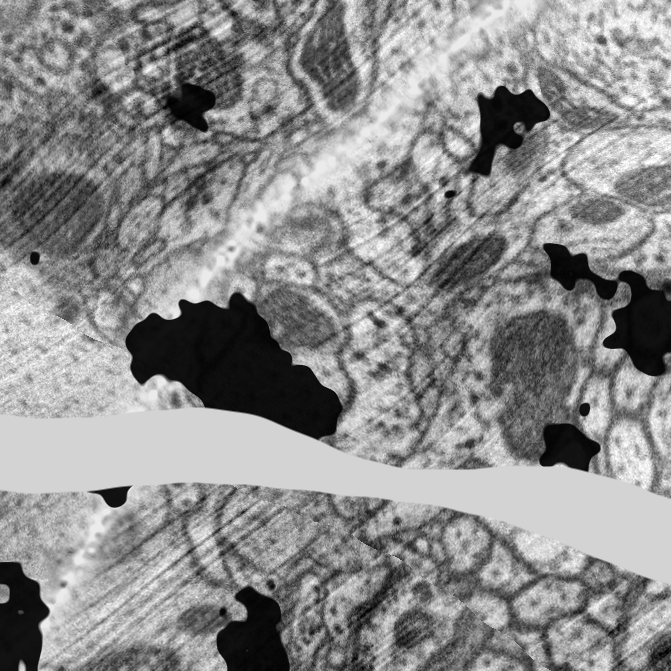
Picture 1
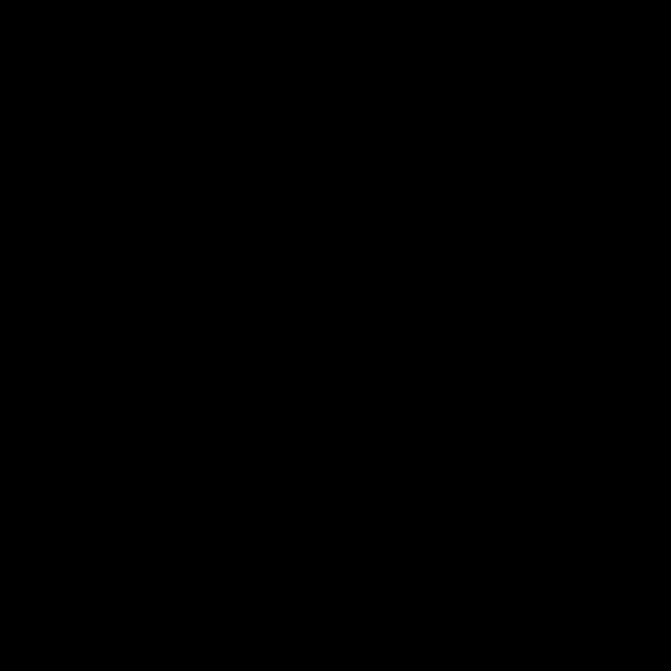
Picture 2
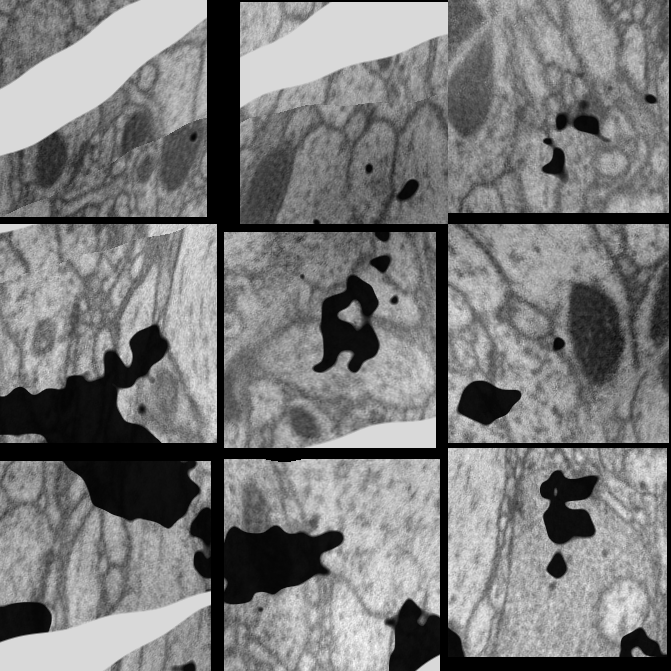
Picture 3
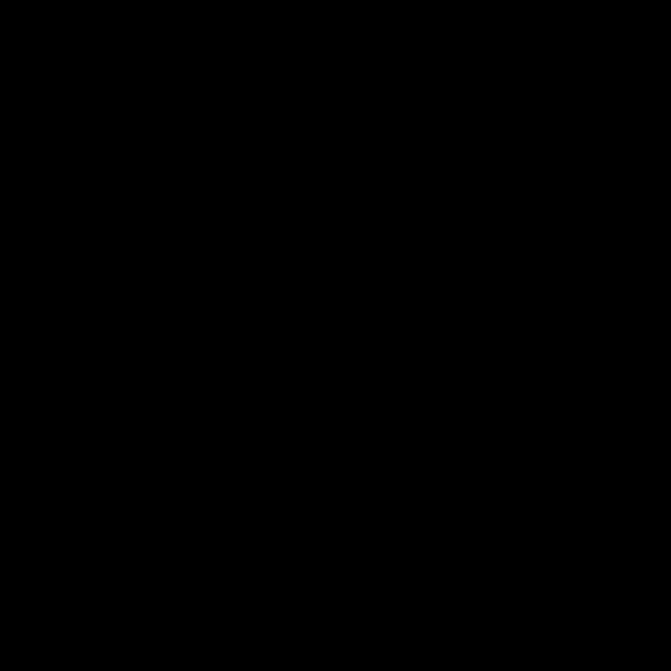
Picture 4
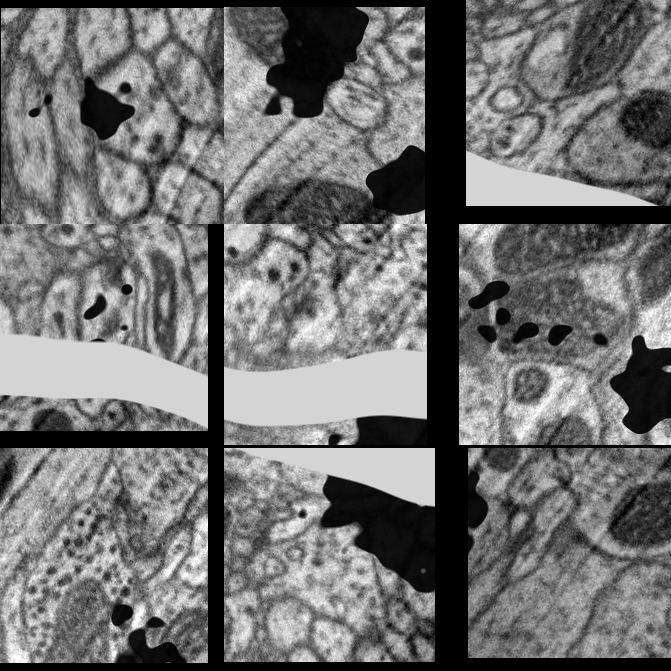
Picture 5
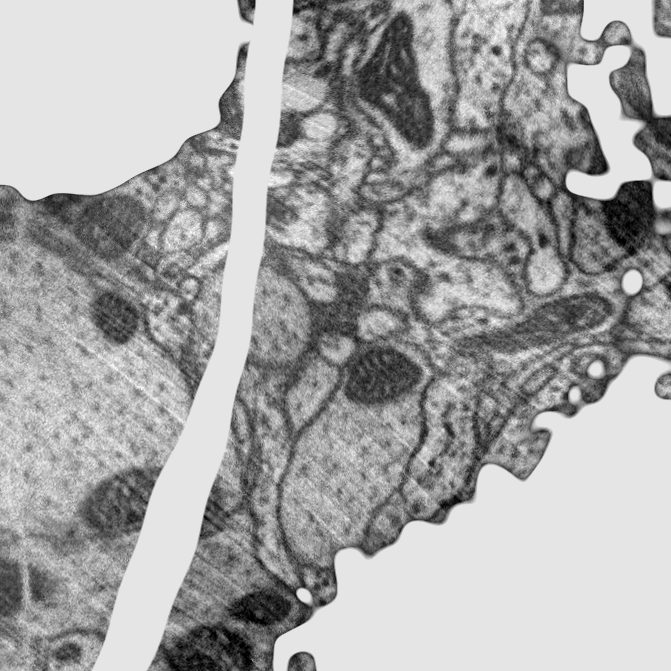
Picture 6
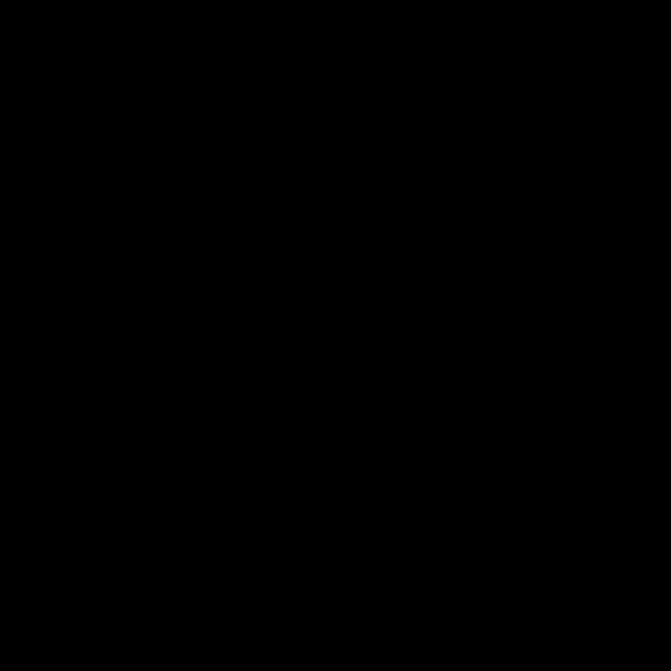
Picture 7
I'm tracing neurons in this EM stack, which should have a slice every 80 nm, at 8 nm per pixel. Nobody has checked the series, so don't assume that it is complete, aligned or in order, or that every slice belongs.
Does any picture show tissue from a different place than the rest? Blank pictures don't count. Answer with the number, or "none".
3

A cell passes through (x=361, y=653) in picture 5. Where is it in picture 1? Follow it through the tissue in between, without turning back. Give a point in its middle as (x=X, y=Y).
(x=551, y=597)

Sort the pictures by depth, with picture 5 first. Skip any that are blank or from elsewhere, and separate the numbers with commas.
5, 6, 1

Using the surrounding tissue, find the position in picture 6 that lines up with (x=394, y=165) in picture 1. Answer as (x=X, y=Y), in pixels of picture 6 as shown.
(x=483, y=213)

